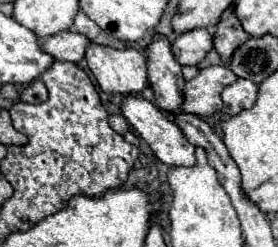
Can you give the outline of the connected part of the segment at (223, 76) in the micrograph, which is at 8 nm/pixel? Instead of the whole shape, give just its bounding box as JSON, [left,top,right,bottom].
[184,66,238,116]

